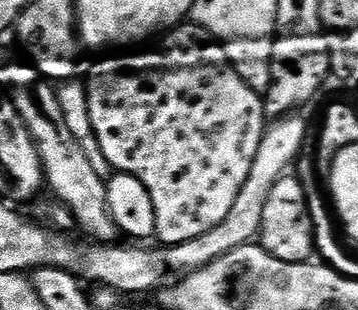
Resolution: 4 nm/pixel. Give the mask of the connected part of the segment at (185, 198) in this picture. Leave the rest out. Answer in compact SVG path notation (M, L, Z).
M182 23L175 29L168 30L156 42L158 43L154 49L145 49L142 53L133 53L137 51L125 51L122 57L105 57L102 61L97 61L89 69L89 81L84 82L85 95L87 99L87 111L91 117L91 127L95 131L95 139L99 139L99 147L103 151L103 155L107 159L110 170L126 173L131 175L135 179L139 179L139 183L143 183L143 187L147 187L147 195L151 195L151 203L155 207L155 237L162 246L168 247L170 245L178 245L179 243L187 243L187 239L195 239L199 235L203 235L207 231L211 231L215 227L219 227L219 223L223 223L223 219L227 216L231 207L235 207L235 199L239 196L239 191L243 191L243 183L247 183L247 175L251 175L251 163L255 163L255 155L259 151L259 143L265 138L265 130L267 128L267 118L265 115L265 103L262 94L256 93L254 89L250 87L248 83L244 81L239 75L239 71L235 71L232 61L230 61L229 56L225 54L225 46L222 42L209 36L209 33L205 29L200 29L198 25L192 23Z

